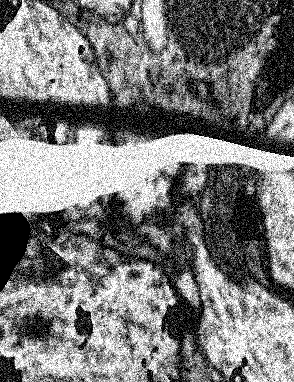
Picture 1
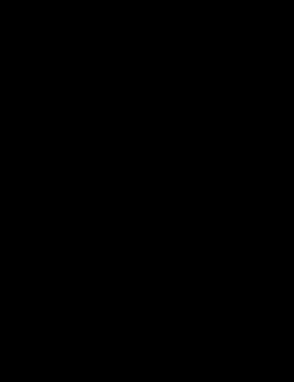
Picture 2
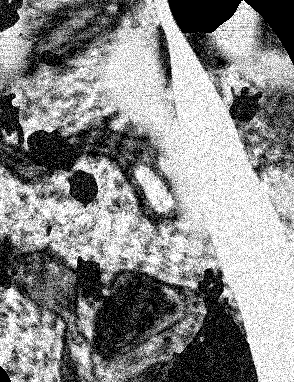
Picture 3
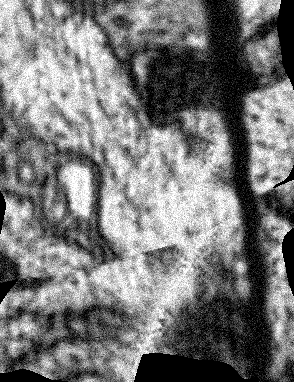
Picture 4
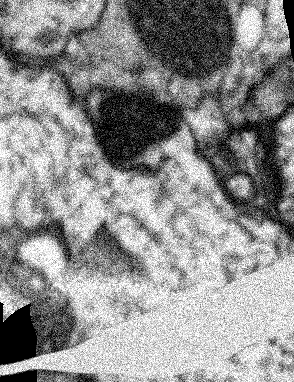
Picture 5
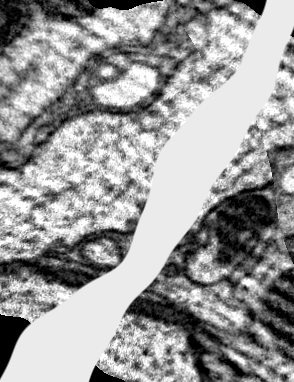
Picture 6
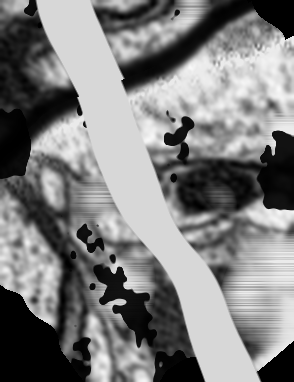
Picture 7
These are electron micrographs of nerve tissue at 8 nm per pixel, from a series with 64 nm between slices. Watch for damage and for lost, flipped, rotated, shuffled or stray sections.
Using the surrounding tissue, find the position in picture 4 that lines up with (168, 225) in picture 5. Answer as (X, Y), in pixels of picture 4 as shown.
(145, 224)

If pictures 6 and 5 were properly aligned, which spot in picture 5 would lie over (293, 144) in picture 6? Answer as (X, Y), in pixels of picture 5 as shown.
(52, 80)

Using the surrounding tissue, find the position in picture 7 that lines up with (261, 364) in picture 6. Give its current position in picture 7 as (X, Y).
(114, 338)

